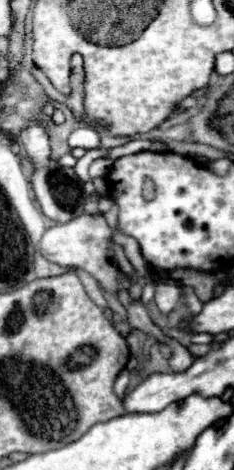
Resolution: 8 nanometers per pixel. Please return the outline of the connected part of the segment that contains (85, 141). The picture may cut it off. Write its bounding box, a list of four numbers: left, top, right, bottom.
[68,127,100,149]

